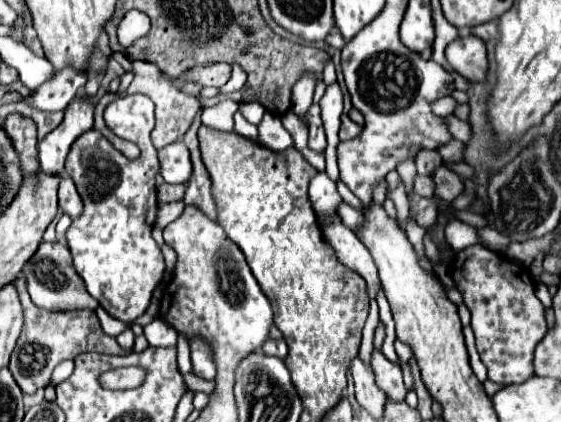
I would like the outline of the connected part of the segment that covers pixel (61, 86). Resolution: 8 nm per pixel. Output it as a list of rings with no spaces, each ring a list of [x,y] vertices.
[[[64,69],[64,73],[54,73],[52,81],[44,83],[24,101],[36,111],[64,111],[74,101],[74,97],[78,95],[78,87],[82,87],[86,79],[88,77],[84,77],[84,73],[72,73],[72,69]]]

